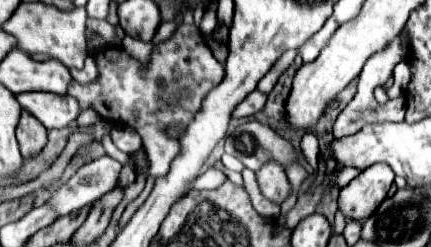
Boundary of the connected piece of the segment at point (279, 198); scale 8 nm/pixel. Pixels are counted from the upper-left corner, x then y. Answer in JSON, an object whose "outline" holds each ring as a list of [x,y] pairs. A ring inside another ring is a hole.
{"outline":[[[268,160],[268,162],[256,172],[256,178],[258,178],[258,184],[260,184],[262,194],[264,194],[268,200],[276,202],[276,204],[282,204],[284,198],[290,194],[290,184],[288,184],[284,166],[282,166],[278,160]]]}

